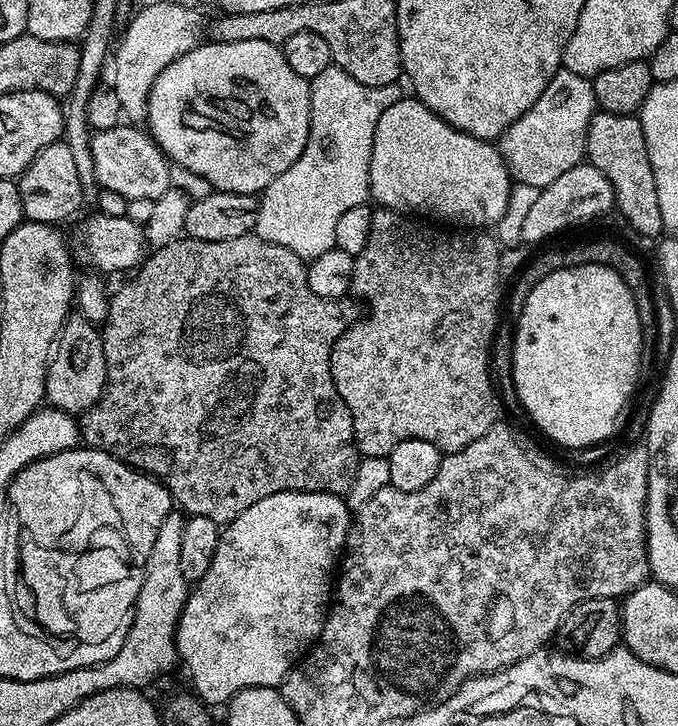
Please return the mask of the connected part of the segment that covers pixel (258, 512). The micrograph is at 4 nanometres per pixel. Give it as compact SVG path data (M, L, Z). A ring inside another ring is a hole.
M279 492L270 494L270 498L262 498L262 502L254 502L254 506L250 506L250 510L242 510L242 514L238 514L238 518L234 518L219 533L219 540L209 569L189 591L188 601L176 627L176 655L182 668L184 664L193 686L196 687L195 695L205 705L224 706L234 694L247 688L275 688L283 684L288 676L288 671L295 668L301 657L319 641L320 631L324 628L324 622L330 611L330 601L334 596L334 577L337 575L342 553L348 543L349 531L350 509L340 496L331 496L329 492Z

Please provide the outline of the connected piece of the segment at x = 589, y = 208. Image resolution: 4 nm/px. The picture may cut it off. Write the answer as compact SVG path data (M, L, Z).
M581 162L566 170L562 178L554 178L550 186L540 189L538 202L530 206L530 214L526 214L526 222L522 225L522 241L525 245L540 244L575 224L584 224L595 216L606 215L608 211L611 213L615 203L616 195L606 174L602 174L602 170L598 170L593 164Z

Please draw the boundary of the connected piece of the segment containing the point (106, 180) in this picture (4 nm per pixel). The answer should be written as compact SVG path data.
M120 123L117 128L102 130L92 137L96 182L100 188L114 190L128 201L134 198L162 198L172 188L171 167L167 156L143 127Z

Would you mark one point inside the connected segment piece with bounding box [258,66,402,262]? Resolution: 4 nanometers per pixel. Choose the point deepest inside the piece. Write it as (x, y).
(304, 207)

